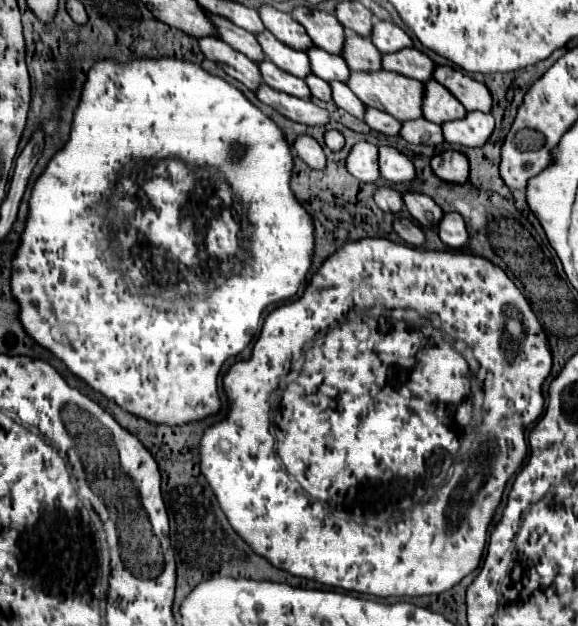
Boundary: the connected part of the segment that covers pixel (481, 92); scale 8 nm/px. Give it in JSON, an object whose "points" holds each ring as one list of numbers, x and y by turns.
{"points":[[450,65,434,67,432,77,438,83,442,83,466,107,466,111,490,113,492,97,490,97,488,87,484,87,484,83,464,75,460,69,450,67]]}

